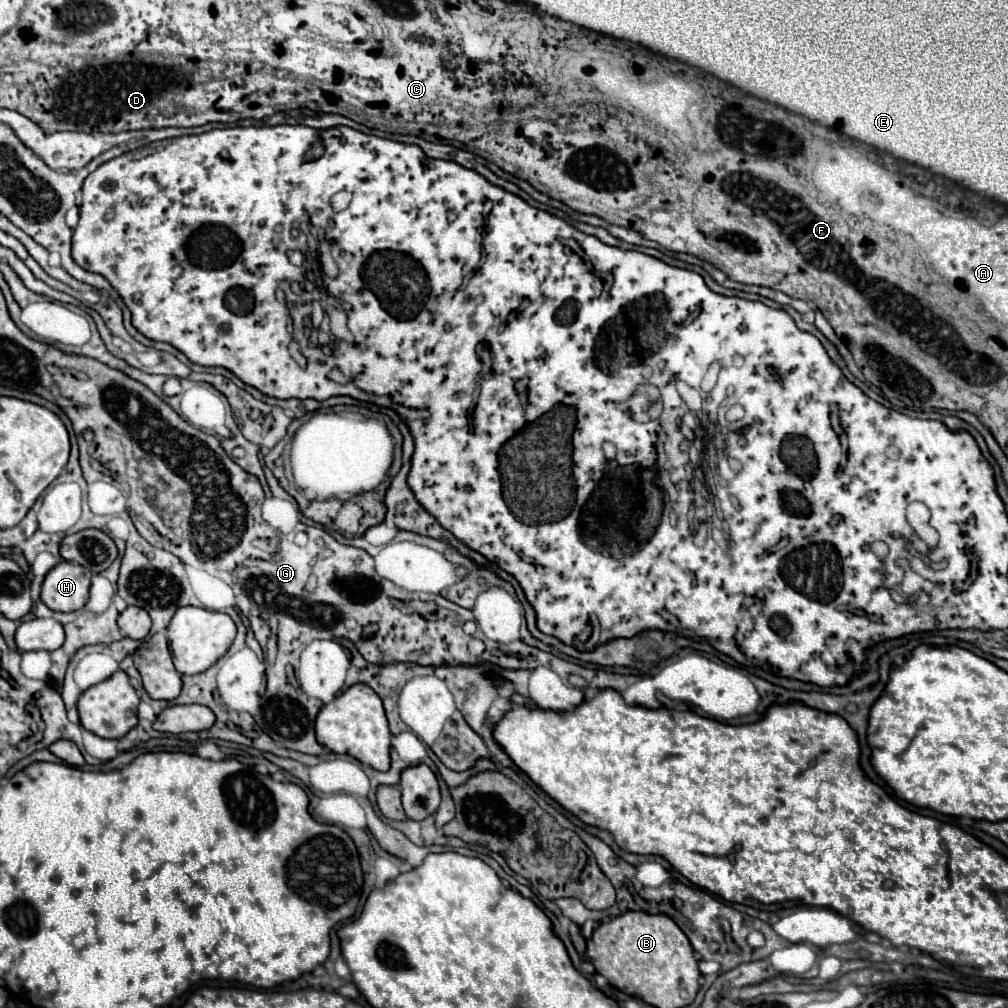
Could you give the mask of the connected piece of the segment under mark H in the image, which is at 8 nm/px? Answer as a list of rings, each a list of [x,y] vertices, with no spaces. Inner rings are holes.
[[[60,561],[42,583],[40,599],[52,611],[72,613],[86,605],[90,589],[90,571],[72,561]]]

